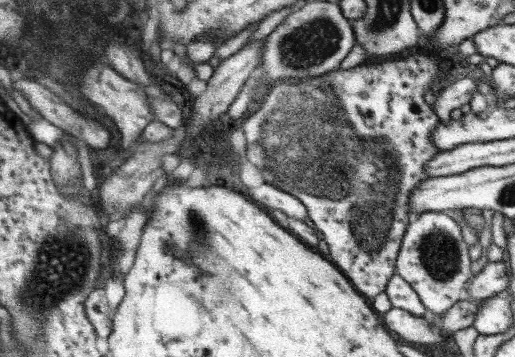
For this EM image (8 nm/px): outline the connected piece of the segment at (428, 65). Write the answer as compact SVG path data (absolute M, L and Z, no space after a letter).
M415 53L407 58L398 58L392 61L364 61L352 68L332 70L330 74L324 74L318 78L314 78L314 76L298 78L295 87L293 84L288 84L286 80L281 84L278 81L274 86L271 86L259 109L250 114L242 123L247 140L245 159L258 166L266 182L296 195L302 204L307 206L309 219L313 221L315 228L323 234L323 239L329 246L328 257L344 275L349 277L357 290L371 299L387 291L388 282L397 275L397 260L401 253L403 238L413 218L410 215L410 197L413 196L414 189L418 189L418 185L422 184L422 181L432 177L429 174L429 162L441 152L438 146L434 146L434 129L438 129L438 123L441 120L422 94L422 92L434 88L436 80L440 80L440 72L442 72L442 68L436 60L432 60L430 56L424 56L424 53Z

